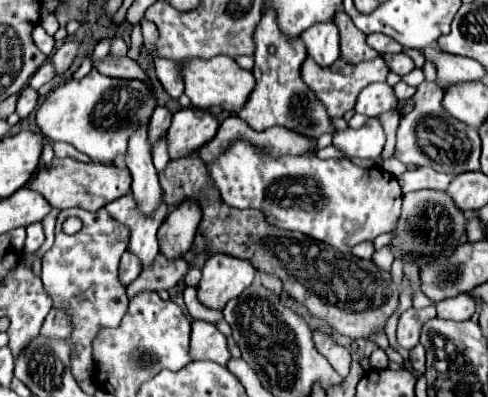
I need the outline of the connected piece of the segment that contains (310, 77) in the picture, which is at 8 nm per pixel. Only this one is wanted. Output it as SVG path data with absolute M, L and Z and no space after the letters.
M307 56L303 66L301 66L303 82L315 92L317 100L323 102L323 106L327 108L327 114L331 118L343 118L345 112L355 108L359 92L373 82L385 82L387 74L389 74L389 68L381 56L377 56L369 62L359 62L359 64L349 64L343 58L337 58L329 68L321 68L311 56Z

